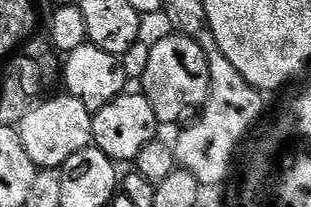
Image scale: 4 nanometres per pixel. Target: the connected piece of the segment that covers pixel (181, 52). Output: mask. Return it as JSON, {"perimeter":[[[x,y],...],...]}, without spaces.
{"perimeter":[[[167,33],[164,39],[154,40],[141,86],[141,93],[149,105],[153,105],[153,113],[159,123],[175,122],[183,125],[194,120],[210,97],[209,63],[197,39],[189,35]]]}

